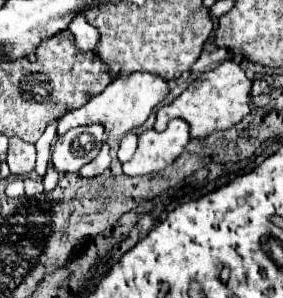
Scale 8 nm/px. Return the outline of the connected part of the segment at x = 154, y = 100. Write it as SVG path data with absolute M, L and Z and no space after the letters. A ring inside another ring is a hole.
M137 71L137 73L129 73L125 77L117 77L105 87L103 93L91 97L83 107L75 109L73 113L63 115L57 123L57 135L63 135L69 129L79 127L79 125L99 123L105 127L105 133L109 137L123 137L123 135L131 133L133 129L141 127L147 121L147 117L151 115L151 111L167 97L167 93L169 93L167 81L163 81L161 77L155 77L151 73Z

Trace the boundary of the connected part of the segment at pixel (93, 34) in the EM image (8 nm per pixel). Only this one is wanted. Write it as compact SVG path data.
M77 15L71 21L69 29L75 33L75 41L79 43L79 49L91 51L91 49L97 47L97 43L99 43L99 31L93 25L89 25L83 15Z

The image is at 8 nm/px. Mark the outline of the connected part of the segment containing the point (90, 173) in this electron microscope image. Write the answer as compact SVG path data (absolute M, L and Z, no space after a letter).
M105 143L103 149L99 151L99 155L97 155L91 163L87 163L87 165L79 171L79 175L81 175L81 177L95 177L95 175L101 175L101 173L107 169L107 161L111 161L111 155L109 155L109 145Z

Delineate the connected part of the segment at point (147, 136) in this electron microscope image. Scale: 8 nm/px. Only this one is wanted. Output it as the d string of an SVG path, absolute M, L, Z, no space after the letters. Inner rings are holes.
M171 119L169 125L167 125L167 129L163 133L155 133L153 129L149 129L149 131L145 131L145 133L139 135L139 147L137 147L133 159L123 165L123 173L129 175L129 177L159 173L165 167L169 167L181 155L181 151L185 149L187 143L189 143L189 129L187 129L187 123L185 121Z

